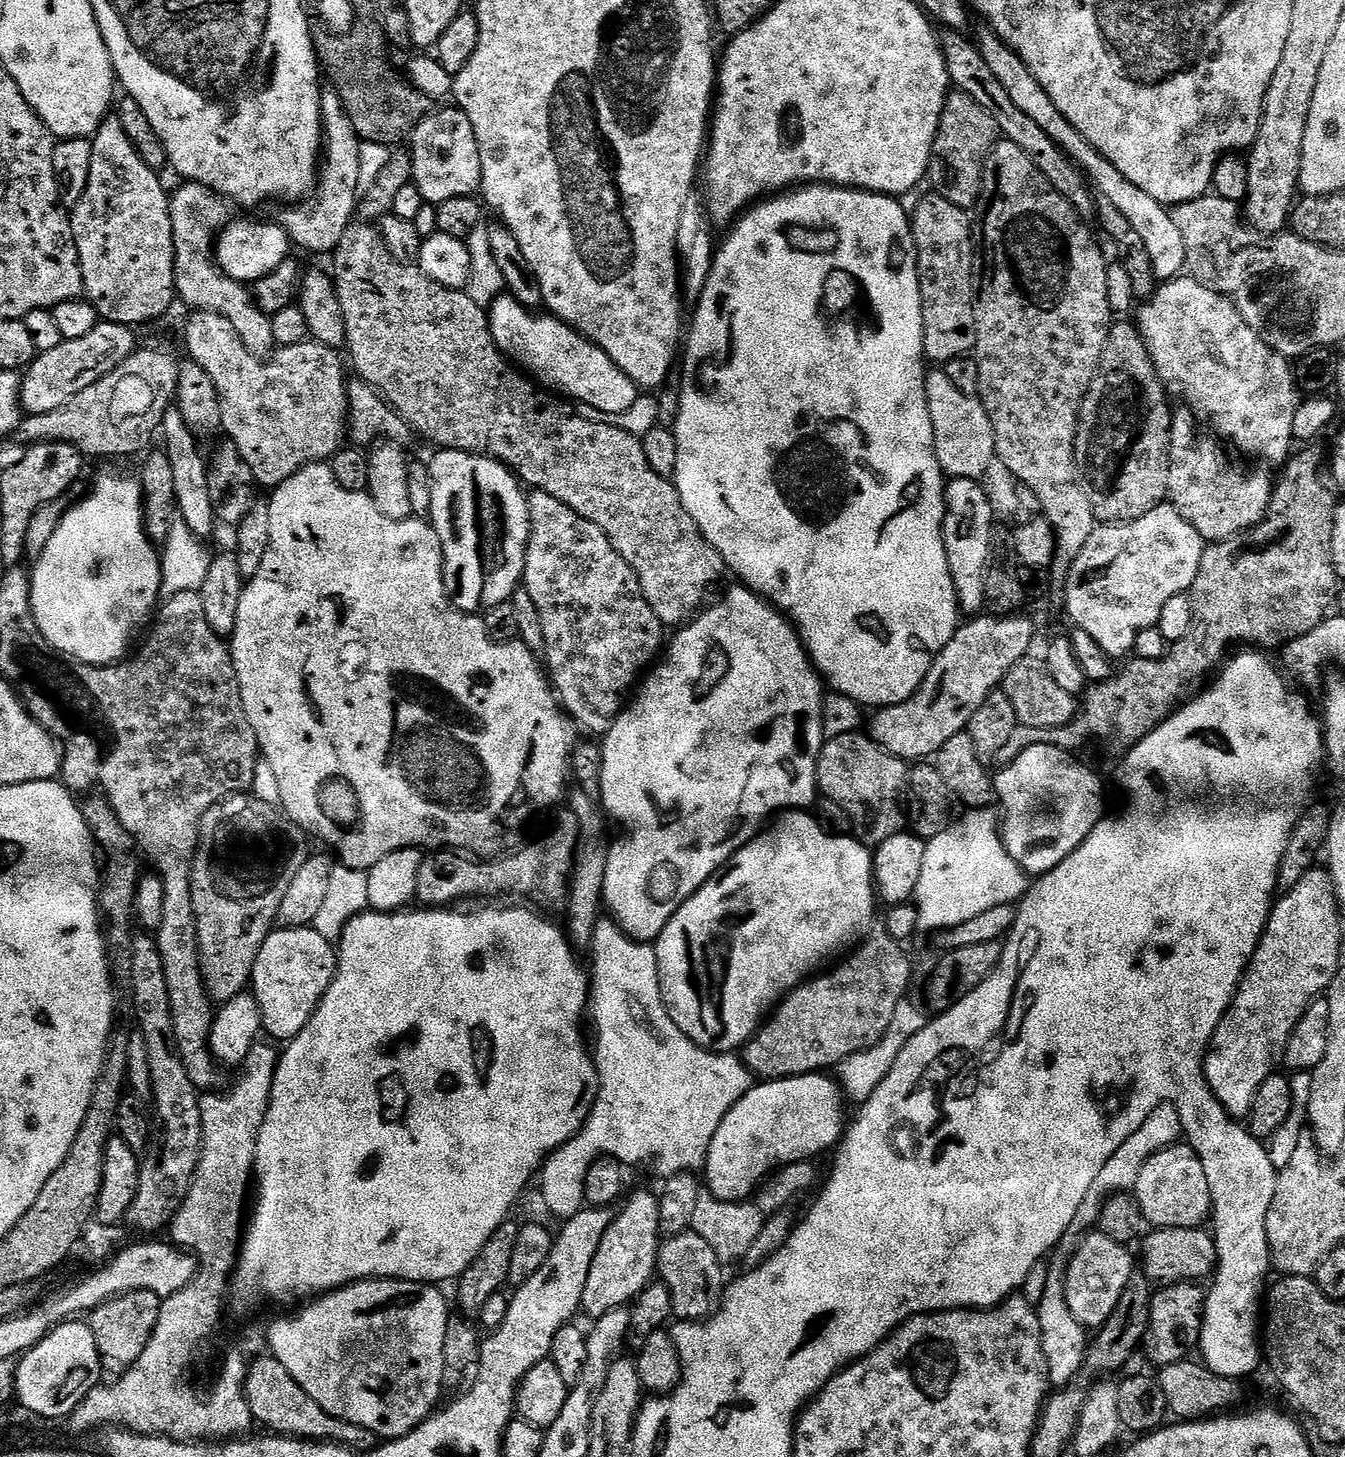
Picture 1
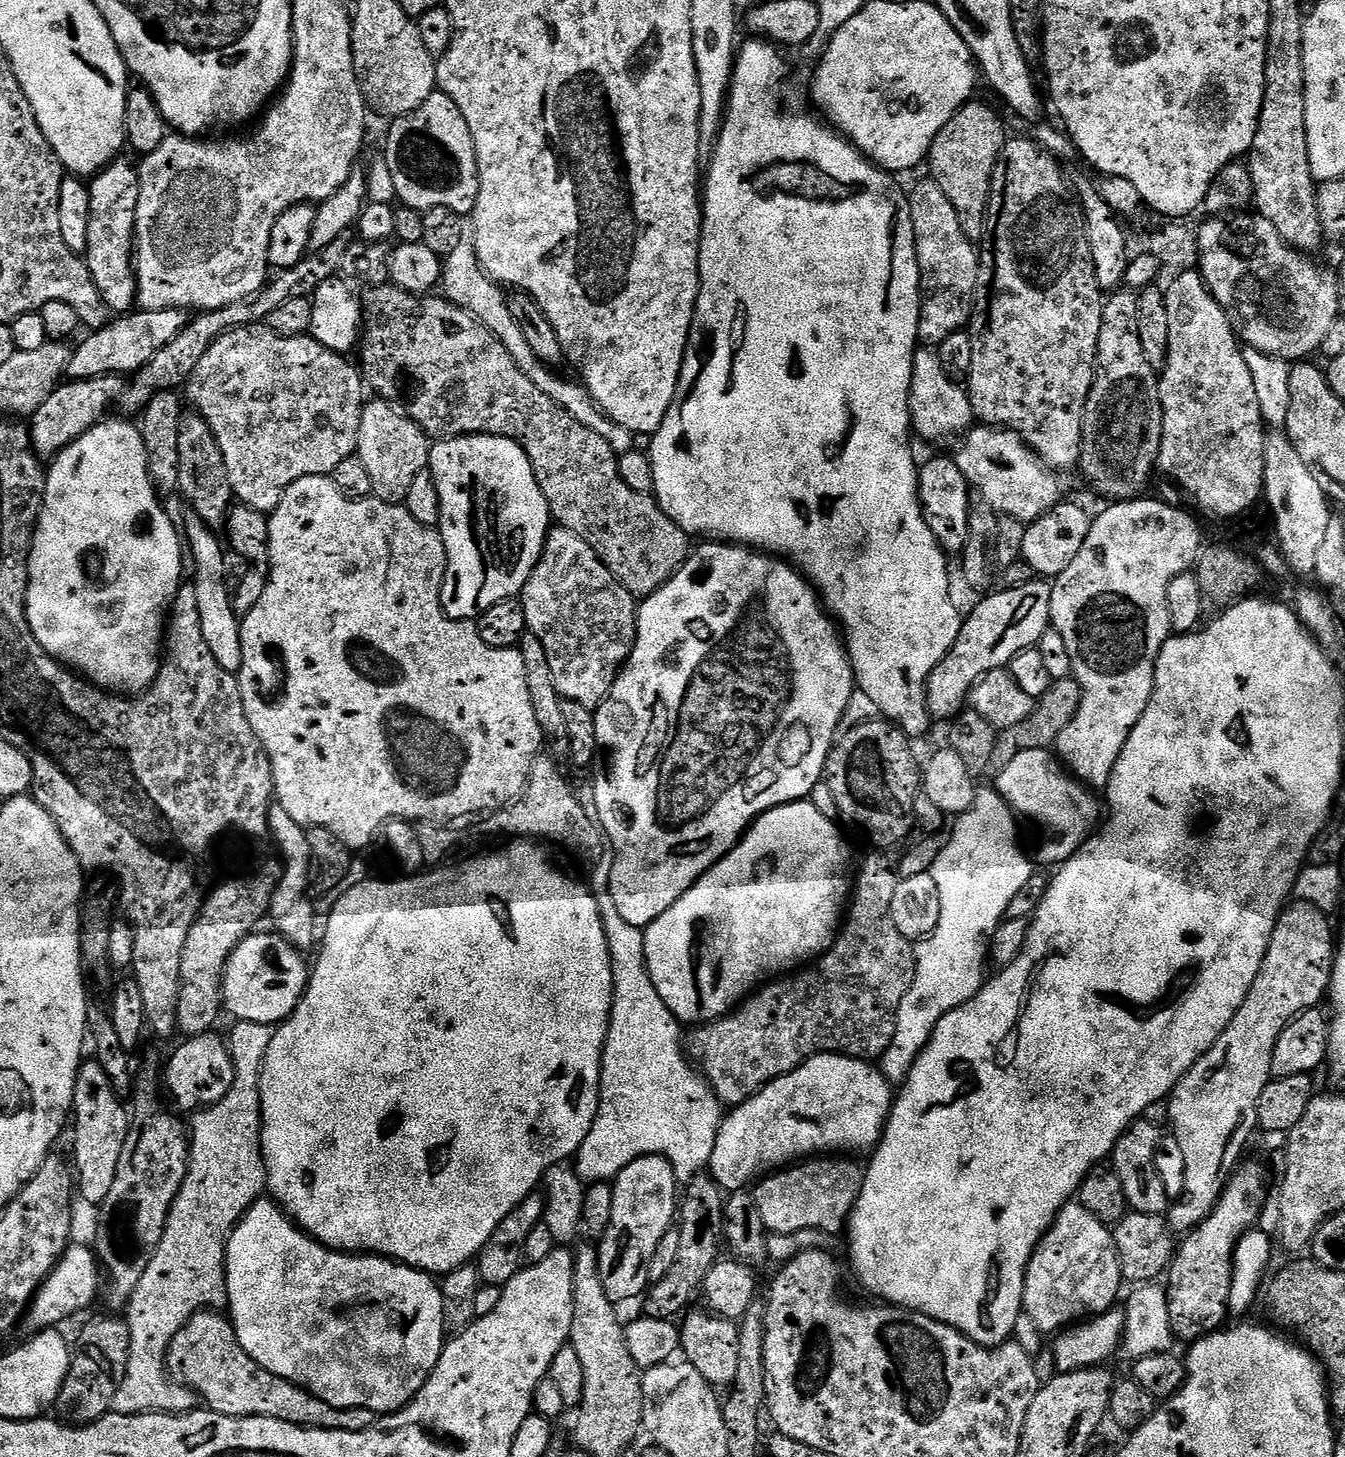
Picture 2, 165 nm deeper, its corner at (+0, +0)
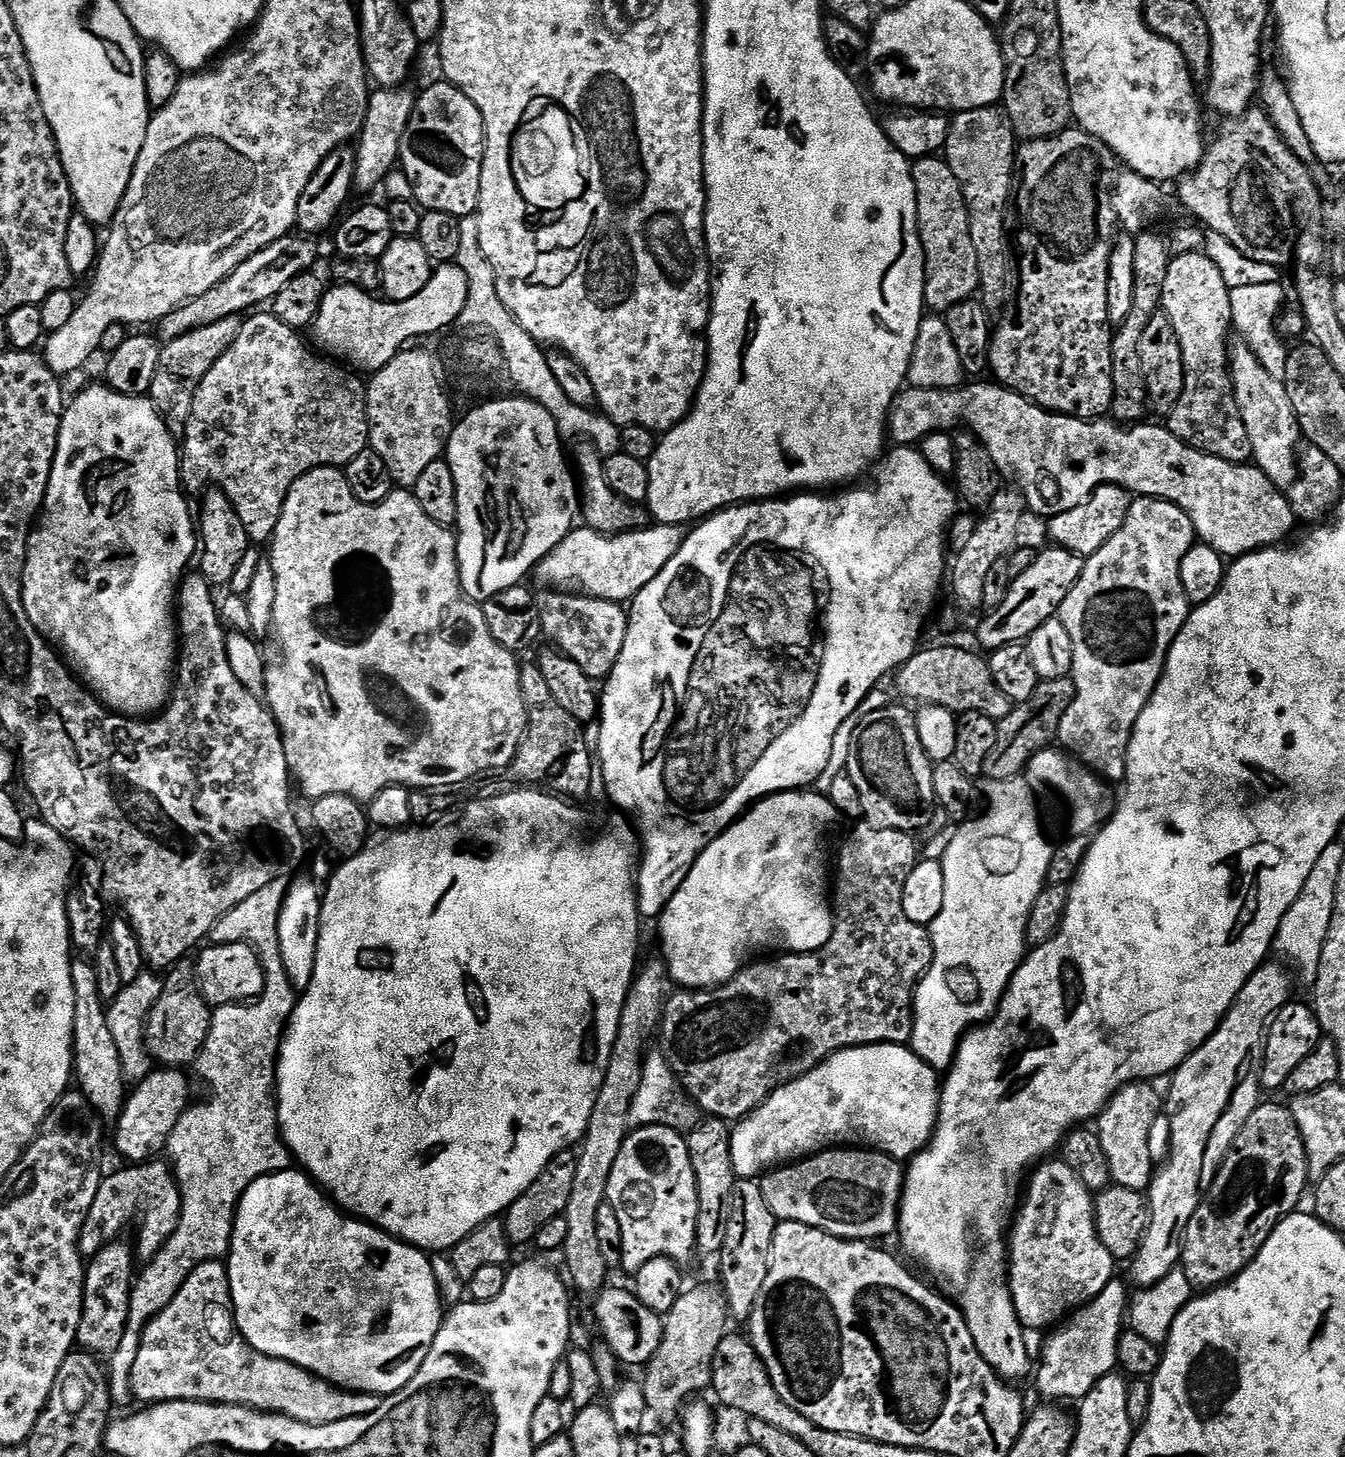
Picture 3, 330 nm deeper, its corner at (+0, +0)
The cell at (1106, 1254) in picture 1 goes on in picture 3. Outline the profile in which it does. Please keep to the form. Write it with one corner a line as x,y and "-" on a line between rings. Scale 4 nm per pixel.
1052,1158
1041,1163
1027,1181
1026,1191
1010,1232
1008,1288
1012,1292
1014,1310
1020,1323
1028,1330
1048,1327
1051,1329
1059,1325
1069,1314
1102,1294
1104,1287
1113,1280
1115,1272
1112,1271
1115,1268
1118,1268
1117,1261
1113,1260
1110,1250
1106,1250
1106,1246
1102,1246
1098,1238
1093,1193
1089,1192
1086,1186
1082,1186
1078,1174
1074,1174
1074,1170
1070,1170
1070,1166
1065,1164
1063,1159

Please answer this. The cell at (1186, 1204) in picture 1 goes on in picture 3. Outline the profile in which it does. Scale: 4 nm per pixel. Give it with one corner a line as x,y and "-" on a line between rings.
1137,1082
1124,1085
1100,1113
1098,1131
1102,1142
1102,1151
1106,1153
1106,1162
1110,1162
1112,1184
1142,1193
1147,1193
1151,1188
1154,1175
1152,1127
1156,1124
1156,1107
1160,1103
1158,1096
1151,1090
1150,1083

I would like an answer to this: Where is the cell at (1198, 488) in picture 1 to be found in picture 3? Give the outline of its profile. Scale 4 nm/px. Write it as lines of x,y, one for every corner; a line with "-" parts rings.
1200,250
1171,257
1166,270
1166,283
1162,285
1160,306
1164,315
1170,318
1174,326
1174,334
1178,334
1184,359
1184,389
1182,398
1178,398
1174,410
1166,418
1168,431
1173,432
1178,439
1185,440
1190,447
1197,448
1200,452
1228,460
1231,464
1245,463
1251,457
1252,447
1248,441
1236,399
1232,397
1232,380
1228,375
1230,294
1218,267
1214,266
1214,262

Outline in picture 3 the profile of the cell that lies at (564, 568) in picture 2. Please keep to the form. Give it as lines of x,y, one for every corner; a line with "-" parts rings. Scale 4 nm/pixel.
544,590
535,597
538,624
560,652
568,656
592,682
600,682
612,673
614,662
626,640
628,613
613,600
595,600
593,596

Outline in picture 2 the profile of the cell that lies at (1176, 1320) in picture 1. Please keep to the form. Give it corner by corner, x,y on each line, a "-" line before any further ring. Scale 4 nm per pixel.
1245,1159
1243,1163
1239,1165
1233,1171
1232,1175
1228,1177
1228,1184
1224,1188
1223,1194
1220,1195
1220,1200
1214,1206
1214,1210
1205,1218
1197,1228
1193,1228
1191,1232
1187,1233
1183,1237
1184,1240
1179,1241
1178,1247
1175,1249
1174,1255
1172,1257
1172,1263
1169,1264
1166,1273
1166,1289
1168,1293
1169,1300
1169,1312
1170,1312
1170,1324
1172,1326
1173,1334
1177,1341
1182,1342
1182,1340
1188,1340
1187,1342
1195,1342
1201,1340
1203,1336
1211,1336
1212,1333
1221,1331
1225,1327
1226,1321
1224,1319
1229,1319
1230,1313
1228,1311
1228,1303
1230,1302
1230,1286
1232,1285
1232,1263
1234,1262
1234,1254
1236,1253
1236,1244
1240,1241
1241,1236
1245,1232
1255,1229
1257,1227
1257,1220
1259,1218
1260,1211
1263,1208
1263,1204
1267,1202
1268,1194
1270,1191
1270,1185
1268,1185
1268,1174
1270,1175
1269,1169
1266,1167
1264,1169
1264,1164
1260,1160
1248,1160

